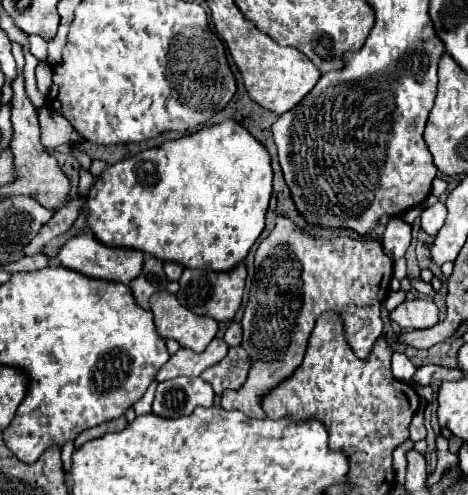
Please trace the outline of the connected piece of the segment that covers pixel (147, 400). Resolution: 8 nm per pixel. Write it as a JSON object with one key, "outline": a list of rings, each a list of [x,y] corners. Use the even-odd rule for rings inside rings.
{"outline":[[[153,381],[151,383],[151,387],[147,389],[147,393],[133,405],[133,409],[135,409],[135,413],[137,415],[143,415],[143,413],[149,413],[151,411],[151,405],[153,405],[153,397],[155,397],[155,389],[157,389],[157,381]]]}

